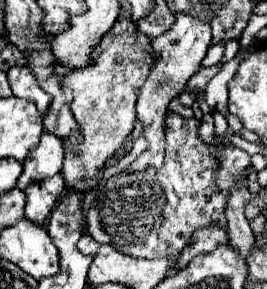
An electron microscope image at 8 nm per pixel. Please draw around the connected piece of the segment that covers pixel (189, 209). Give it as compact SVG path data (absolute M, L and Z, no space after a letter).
M168 113L166 117L166 157L162 167L148 167L144 171L136 173L118 173L112 175L102 191L98 191L94 203L88 209L88 233L98 241L112 245L114 249L120 249L122 253L128 253L132 257L176 257L190 241L192 233L204 225L224 225L224 209L228 195L218 187L216 171L218 163L214 157L210 157L208 147L204 141L200 141L198 135L198 119L186 119L178 113Z

